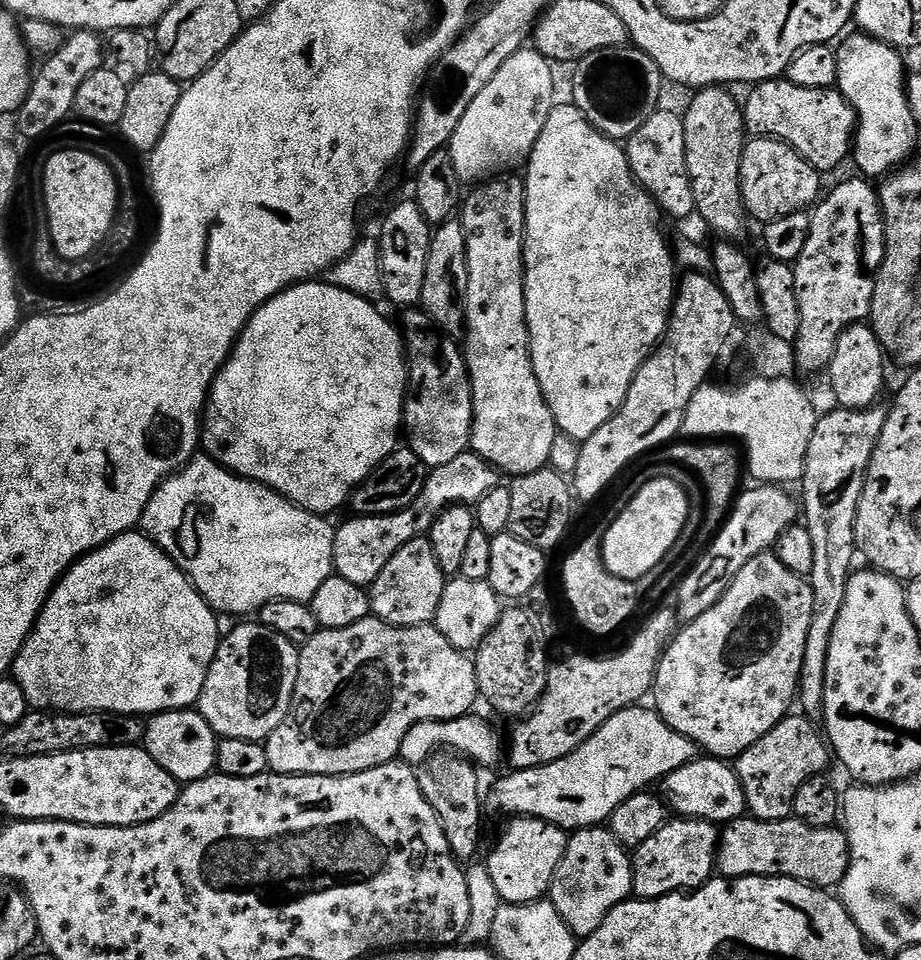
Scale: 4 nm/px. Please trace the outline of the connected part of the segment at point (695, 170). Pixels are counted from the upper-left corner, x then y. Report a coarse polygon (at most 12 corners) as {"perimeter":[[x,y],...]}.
{"perimeter":[[702,88],[683,113],[695,215],[744,232],[741,105]]}

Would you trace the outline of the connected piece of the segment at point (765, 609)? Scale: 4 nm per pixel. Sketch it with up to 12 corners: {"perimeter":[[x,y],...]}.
{"perimeter":[[771,551],[664,649],[654,711],[735,761],[793,711],[812,613]]}

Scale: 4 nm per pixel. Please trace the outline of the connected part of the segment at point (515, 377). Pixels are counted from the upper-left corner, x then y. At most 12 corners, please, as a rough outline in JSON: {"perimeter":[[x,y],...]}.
{"perimeter":[[524,181],[463,197],[472,442],[515,478],[558,434],[528,348]]}

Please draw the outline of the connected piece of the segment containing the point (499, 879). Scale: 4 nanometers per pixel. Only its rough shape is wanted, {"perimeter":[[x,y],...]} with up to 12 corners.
{"perimeter":[[509,819],[486,857],[505,904],[549,895],[569,833]]}

